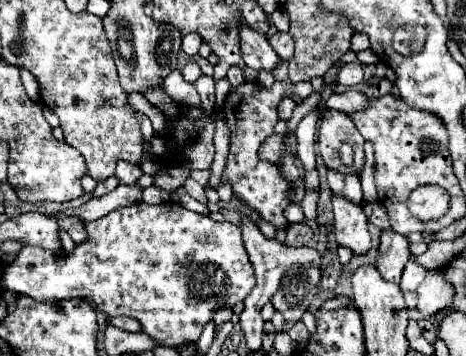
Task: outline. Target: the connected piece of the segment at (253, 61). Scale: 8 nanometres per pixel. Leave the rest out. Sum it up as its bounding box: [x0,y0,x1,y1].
[240,26,280,72]

